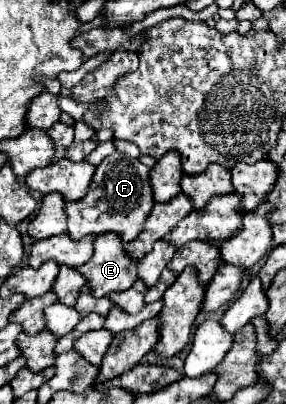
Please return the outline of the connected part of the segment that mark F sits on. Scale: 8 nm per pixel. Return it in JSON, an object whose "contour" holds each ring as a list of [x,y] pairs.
{"contour":[[[119,151],[105,157],[93,175],[87,195],[79,201],[65,203],[65,211],[69,217],[67,233],[73,235],[73,239],[83,239],[87,235],[101,235],[107,231],[115,231],[127,241],[135,239],[143,231],[145,221],[155,205],[149,181],[151,181],[151,167],[147,167],[139,159],[131,159],[129,155]]]}

